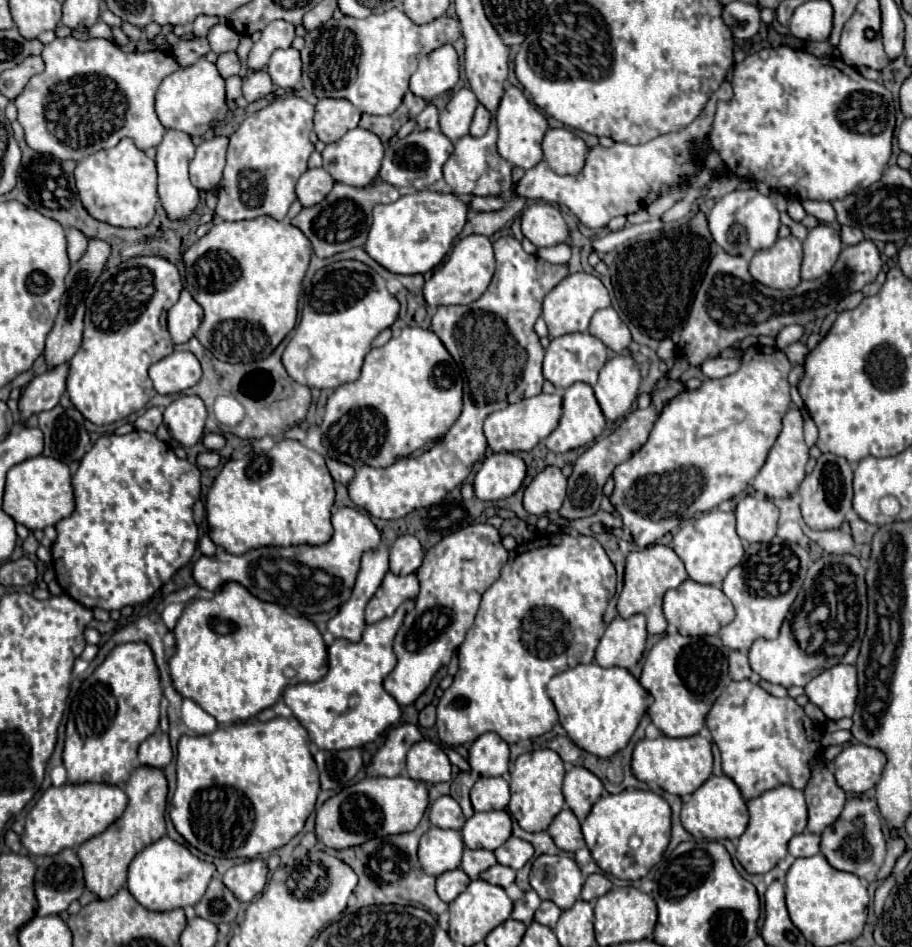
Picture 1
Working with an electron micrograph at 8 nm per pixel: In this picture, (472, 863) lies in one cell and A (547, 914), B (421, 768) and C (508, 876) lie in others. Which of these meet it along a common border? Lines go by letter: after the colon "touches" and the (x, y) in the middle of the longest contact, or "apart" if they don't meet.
A: apart
B: apart
C: touches (487, 869)

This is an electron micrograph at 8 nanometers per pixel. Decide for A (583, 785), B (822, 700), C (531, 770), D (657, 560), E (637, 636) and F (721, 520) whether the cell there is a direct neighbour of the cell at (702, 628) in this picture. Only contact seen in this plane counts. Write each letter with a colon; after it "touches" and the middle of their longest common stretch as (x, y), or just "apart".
A: apart
B: apart
C: apart
D: touches (662, 601)
E: apart
F: touches (704, 583)

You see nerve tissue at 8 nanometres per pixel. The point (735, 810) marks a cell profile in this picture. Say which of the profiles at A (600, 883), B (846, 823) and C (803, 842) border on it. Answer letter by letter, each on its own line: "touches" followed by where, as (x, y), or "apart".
A: apart
B: apart
C: apart

